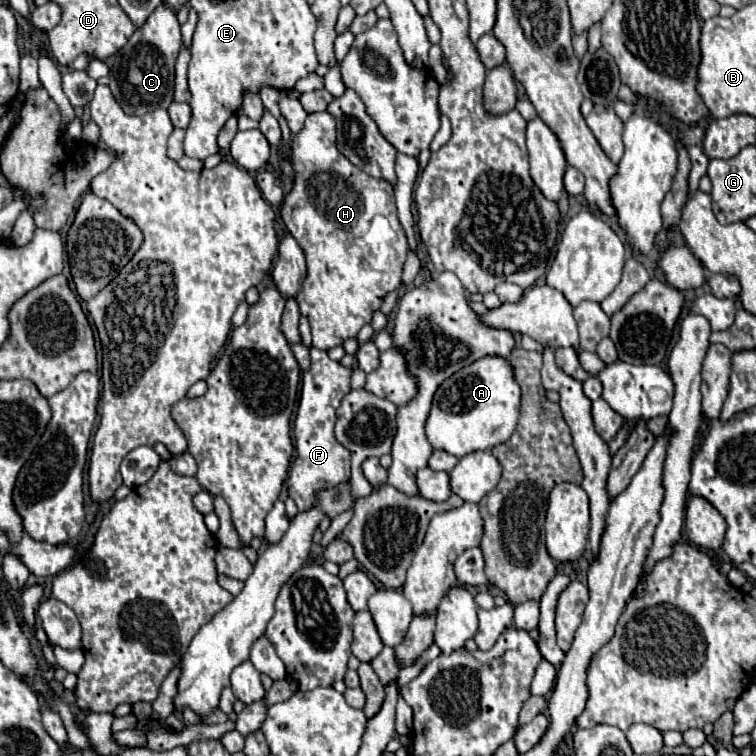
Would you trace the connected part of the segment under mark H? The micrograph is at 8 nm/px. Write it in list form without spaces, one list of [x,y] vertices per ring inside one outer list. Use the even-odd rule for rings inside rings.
[[[328,111],[310,113],[302,131],[292,137],[290,163],[296,173],[290,193],[280,205],[282,221],[306,255],[308,273],[296,301],[300,315],[304,315],[312,329],[312,345],[328,351],[356,337],[360,327],[372,321],[372,313],[380,309],[386,293],[396,291],[402,283],[402,265],[406,261],[408,241],[396,215],[394,191],[390,181],[366,175],[360,167],[350,163],[336,147],[336,121]]]

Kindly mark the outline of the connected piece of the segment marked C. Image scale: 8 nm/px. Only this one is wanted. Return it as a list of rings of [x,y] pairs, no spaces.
[[[168,3],[158,5],[146,23],[134,31],[126,47],[108,59],[110,65],[110,89],[120,107],[130,115],[144,115],[156,107],[168,109],[172,103],[172,79],[176,55],[182,47],[180,23],[174,9]]]

